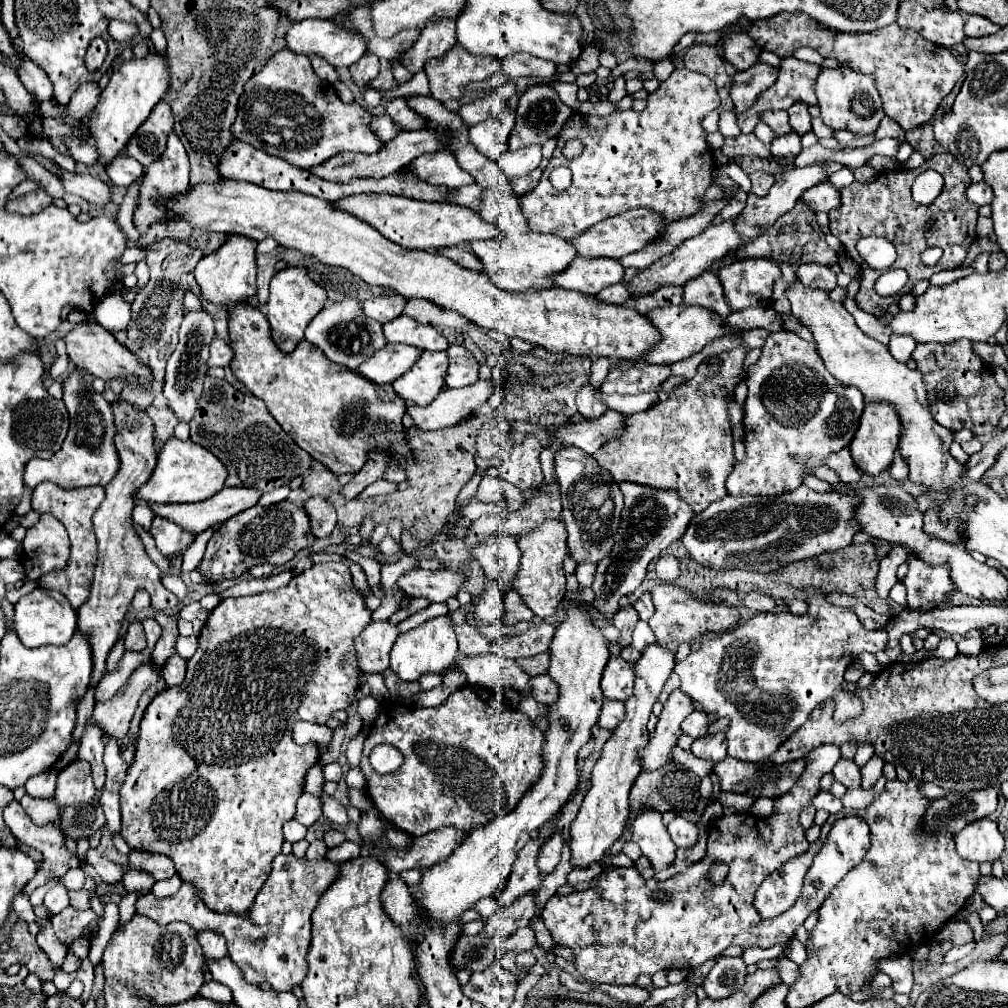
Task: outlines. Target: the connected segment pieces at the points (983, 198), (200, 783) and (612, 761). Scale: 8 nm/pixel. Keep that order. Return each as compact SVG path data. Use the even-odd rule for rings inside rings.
M982 181L982 183L972 183L966 189L966 197L976 203L976 205L990 205L992 201L992 189Z
M336 561L318 563L312 569L294 575L286 587L280 587L276 591L224 599L212 611L208 623L198 635L198 649L194 657L188 659L184 681L172 689L164 689L162 695L156 695L148 705L140 723L140 735L136 739L134 763L128 767L126 779L120 787L120 811L122 811L120 835L132 849L168 855L174 861L182 881L196 883L208 909L218 913L246 913L256 893L262 889L266 875L270 875L272 861L280 853L284 843L282 825L294 817L296 801L304 789L304 775L318 761L318 745L306 745L306 747L296 745L292 741L292 727L300 719L324 725L330 719L332 711L346 709L354 701L360 669L356 665L356 651L352 647L352 641L370 623L370 615L372 611L366 607L364 597L358 595L358 591L352 585L348 567Z
M654 641L642 649L642 657L634 665L636 683L634 683L634 693L630 695L630 699L624 703L604 699L598 725L604 729L614 729L616 725L618 727L612 731L612 737L606 741L602 755L594 765L592 787L588 789L582 801L582 807L570 827L572 867L588 867L590 863L598 863L604 857L604 853L612 847L612 843L622 837L628 809L630 809L628 807L630 787L634 779L638 777L638 773L642 771L638 763L638 751L646 747L646 739L650 739L646 723L652 713L652 705L658 701L662 687L668 681L674 665L676 665L676 651L670 651L670 647L658 647L658 641ZM624 705L626 705L626 717L624 717Z

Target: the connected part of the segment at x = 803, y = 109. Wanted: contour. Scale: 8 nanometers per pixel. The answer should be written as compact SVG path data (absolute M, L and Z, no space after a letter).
M794 103L790 109L788 109L788 113L790 113L790 125L794 127L794 131L798 133L798 135L804 135L804 133L808 133L810 129L812 129L812 117L810 117L810 113L808 113L808 105L806 103Z

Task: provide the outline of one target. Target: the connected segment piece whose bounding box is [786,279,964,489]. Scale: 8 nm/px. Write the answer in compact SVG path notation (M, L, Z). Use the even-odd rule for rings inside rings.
M800 279L792 281L786 289L786 299L792 303L792 315L810 329L816 351L822 357L826 369L838 383L856 385L866 401L888 401L898 409L904 437L900 441L900 453L910 465L910 479L928 487L950 487L958 483L964 471L950 453L950 441L954 433L946 427L940 427L928 409L926 389L922 385L922 373L908 369L904 363L898 363L886 345L864 335L854 323L852 315L844 309L844 303L830 301L828 291L806 287Z

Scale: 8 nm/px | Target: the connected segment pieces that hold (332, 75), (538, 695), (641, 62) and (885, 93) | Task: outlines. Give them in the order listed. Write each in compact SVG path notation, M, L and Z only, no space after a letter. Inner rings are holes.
M312 55L312 67L314 67L314 71L316 71L322 79L326 79L326 81L330 81L330 83L334 83L334 81L338 79L336 67L330 65L330 63L328 63L324 57L320 57L320 55Z
M548 675L532 677L530 687L532 687L534 699L538 699L538 703L542 703L542 705L550 705L558 697L558 687L554 685L554 681Z
M632 57L617 65L612 71L611 76L614 78L623 76L628 71L637 71L639 73L646 73L653 71L655 62L649 59L638 59Z
M782 13L774 15L772 27L768 27L766 21L756 21L748 33L762 49L778 53L780 57L788 57L792 51L812 45L822 57L834 57L856 71L874 75L884 113L898 121L904 131L914 131L930 121L940 101L954 89L964 73L964 63L958 61L950 49L938 47L922 39L916 31L904 29L898 23L874 29L870 33L832 33L828 29L820 29L818 23L808 15Z

